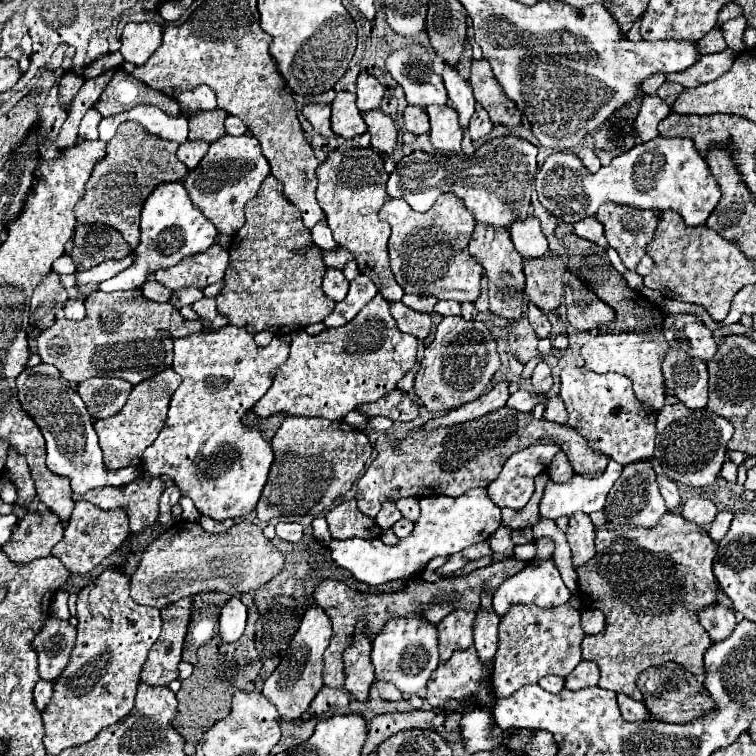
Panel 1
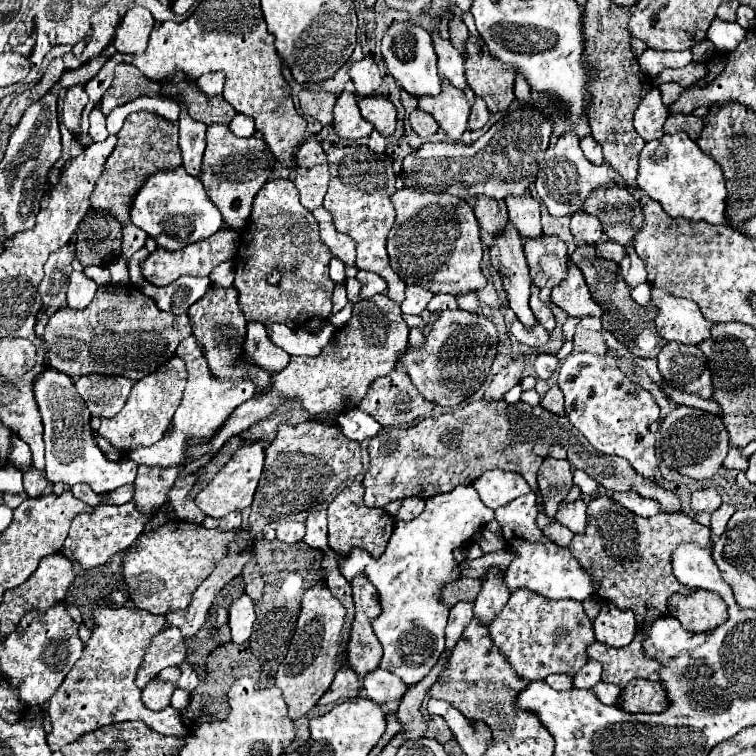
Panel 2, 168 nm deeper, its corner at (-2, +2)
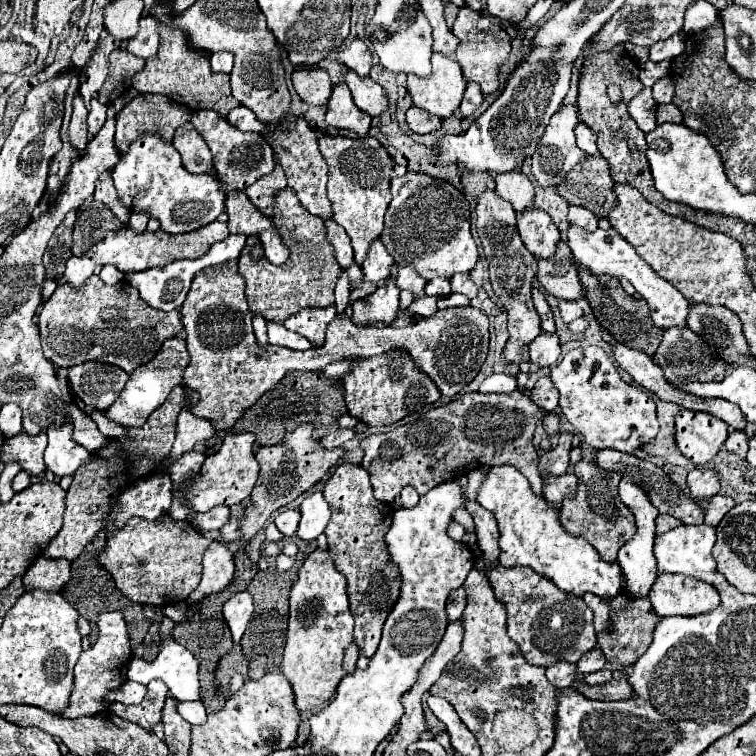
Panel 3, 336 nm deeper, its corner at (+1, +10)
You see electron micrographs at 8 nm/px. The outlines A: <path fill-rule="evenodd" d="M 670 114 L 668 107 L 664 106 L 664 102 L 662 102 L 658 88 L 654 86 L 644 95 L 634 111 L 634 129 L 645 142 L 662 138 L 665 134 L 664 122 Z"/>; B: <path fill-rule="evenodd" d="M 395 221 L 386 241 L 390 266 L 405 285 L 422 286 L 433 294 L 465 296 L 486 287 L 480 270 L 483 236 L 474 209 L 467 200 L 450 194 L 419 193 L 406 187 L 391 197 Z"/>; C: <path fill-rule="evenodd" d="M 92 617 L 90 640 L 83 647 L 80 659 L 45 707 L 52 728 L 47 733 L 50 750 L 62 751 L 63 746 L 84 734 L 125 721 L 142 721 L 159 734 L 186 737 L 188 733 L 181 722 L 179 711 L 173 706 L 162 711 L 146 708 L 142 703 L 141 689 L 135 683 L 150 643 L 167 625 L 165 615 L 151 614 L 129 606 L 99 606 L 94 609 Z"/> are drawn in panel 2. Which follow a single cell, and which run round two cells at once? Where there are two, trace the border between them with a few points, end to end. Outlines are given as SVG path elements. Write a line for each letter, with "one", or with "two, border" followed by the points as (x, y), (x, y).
A: one
B: one
C: one

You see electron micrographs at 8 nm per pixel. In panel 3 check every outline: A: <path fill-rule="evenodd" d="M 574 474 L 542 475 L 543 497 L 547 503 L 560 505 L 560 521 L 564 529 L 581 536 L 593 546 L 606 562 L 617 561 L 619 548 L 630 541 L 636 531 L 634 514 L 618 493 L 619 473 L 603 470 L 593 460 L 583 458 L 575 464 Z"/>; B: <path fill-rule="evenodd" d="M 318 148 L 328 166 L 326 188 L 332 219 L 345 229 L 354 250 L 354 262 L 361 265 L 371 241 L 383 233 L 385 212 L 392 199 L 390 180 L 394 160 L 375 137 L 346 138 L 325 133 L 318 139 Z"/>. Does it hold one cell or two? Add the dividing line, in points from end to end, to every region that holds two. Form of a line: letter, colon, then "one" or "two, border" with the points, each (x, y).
A: two, border (574, 473), (577, 478), (575, 491), (565, 497), (561, 505)
B: one

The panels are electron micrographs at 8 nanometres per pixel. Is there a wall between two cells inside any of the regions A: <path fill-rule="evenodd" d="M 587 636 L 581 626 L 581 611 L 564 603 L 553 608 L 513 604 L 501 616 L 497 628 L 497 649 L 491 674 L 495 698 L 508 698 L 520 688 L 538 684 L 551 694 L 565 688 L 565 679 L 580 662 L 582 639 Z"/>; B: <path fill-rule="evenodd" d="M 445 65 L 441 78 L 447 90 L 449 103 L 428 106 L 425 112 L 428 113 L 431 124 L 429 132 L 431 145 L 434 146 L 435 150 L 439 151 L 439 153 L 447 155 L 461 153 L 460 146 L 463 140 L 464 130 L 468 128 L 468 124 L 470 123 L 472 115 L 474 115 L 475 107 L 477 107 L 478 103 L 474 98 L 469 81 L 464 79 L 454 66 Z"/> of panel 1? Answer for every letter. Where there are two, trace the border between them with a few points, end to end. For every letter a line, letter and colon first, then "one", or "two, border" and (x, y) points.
A: two, border (565, 678), (560, 675), (548, 674), (536, 682)
B: two, border (448, 103), (455, 109), (458, 114), (459, 124), (464, 129)

